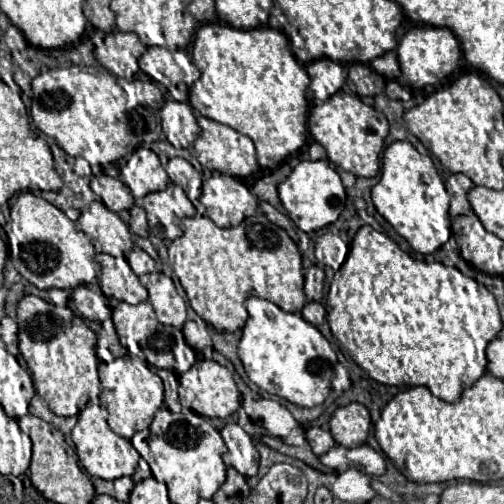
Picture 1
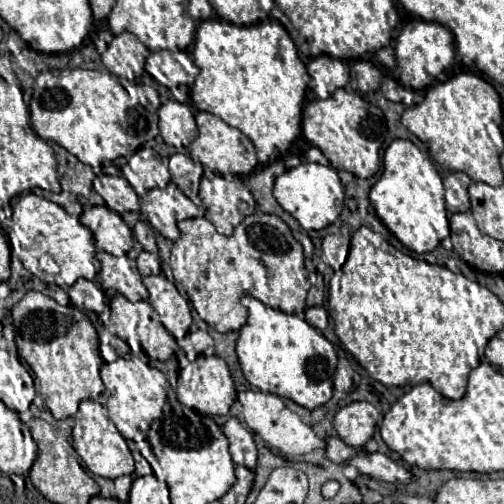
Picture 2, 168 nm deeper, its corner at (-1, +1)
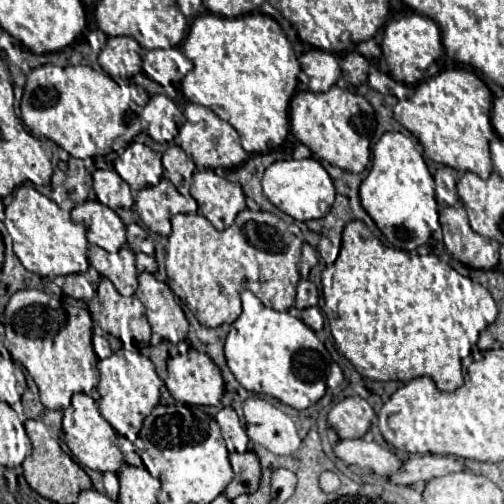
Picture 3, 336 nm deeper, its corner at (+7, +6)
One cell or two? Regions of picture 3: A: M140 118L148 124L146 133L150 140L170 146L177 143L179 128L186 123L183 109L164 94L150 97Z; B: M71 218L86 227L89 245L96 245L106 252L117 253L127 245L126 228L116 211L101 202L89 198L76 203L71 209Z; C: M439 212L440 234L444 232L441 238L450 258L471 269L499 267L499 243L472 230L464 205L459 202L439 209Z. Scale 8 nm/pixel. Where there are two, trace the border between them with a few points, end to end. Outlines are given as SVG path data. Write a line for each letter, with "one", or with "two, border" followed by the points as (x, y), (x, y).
A: one
B: one
C: one

